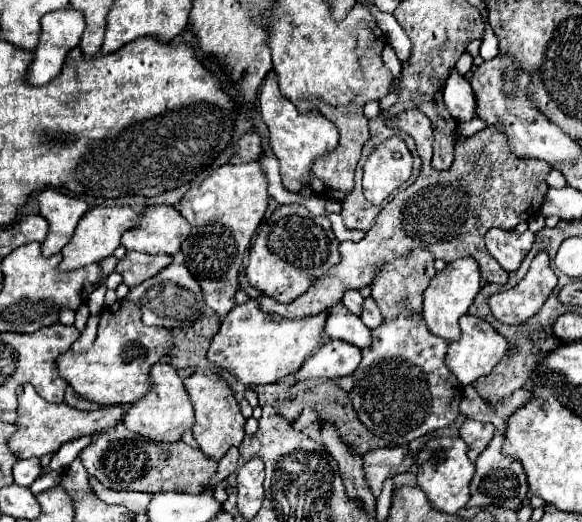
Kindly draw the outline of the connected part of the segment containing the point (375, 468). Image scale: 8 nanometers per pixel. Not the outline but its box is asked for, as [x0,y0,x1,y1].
[364,447,414,499]

